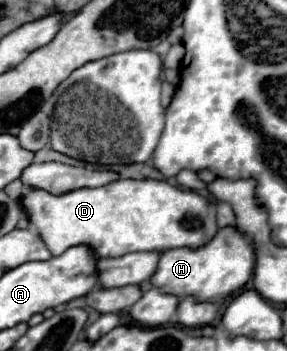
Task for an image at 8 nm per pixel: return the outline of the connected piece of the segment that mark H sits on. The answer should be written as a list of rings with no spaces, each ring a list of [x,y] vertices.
[[[222,227],[218,233],[200,247],[178,247],[168,249],[160,257],[156,275],[152,275],[152,285],[160,291],[174,293],[178,297],[194,295],[200,301],[218,301],[234,291],[240,291],[250,279],[254,269],[254,247],[246,233],[236,227]]]

